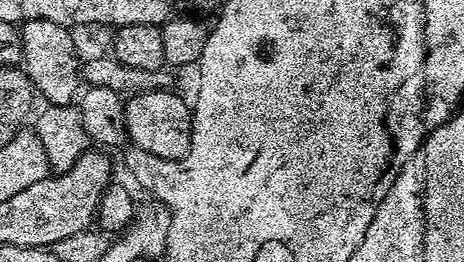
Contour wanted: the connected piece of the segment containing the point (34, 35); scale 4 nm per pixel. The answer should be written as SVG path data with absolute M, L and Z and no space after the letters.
M27 19L20 24L21 60L23 70L34 85L36 94L45 98L46 104L65 106L78 98L79 58L73 44L74 32L68 27L55 25L55 21Z

